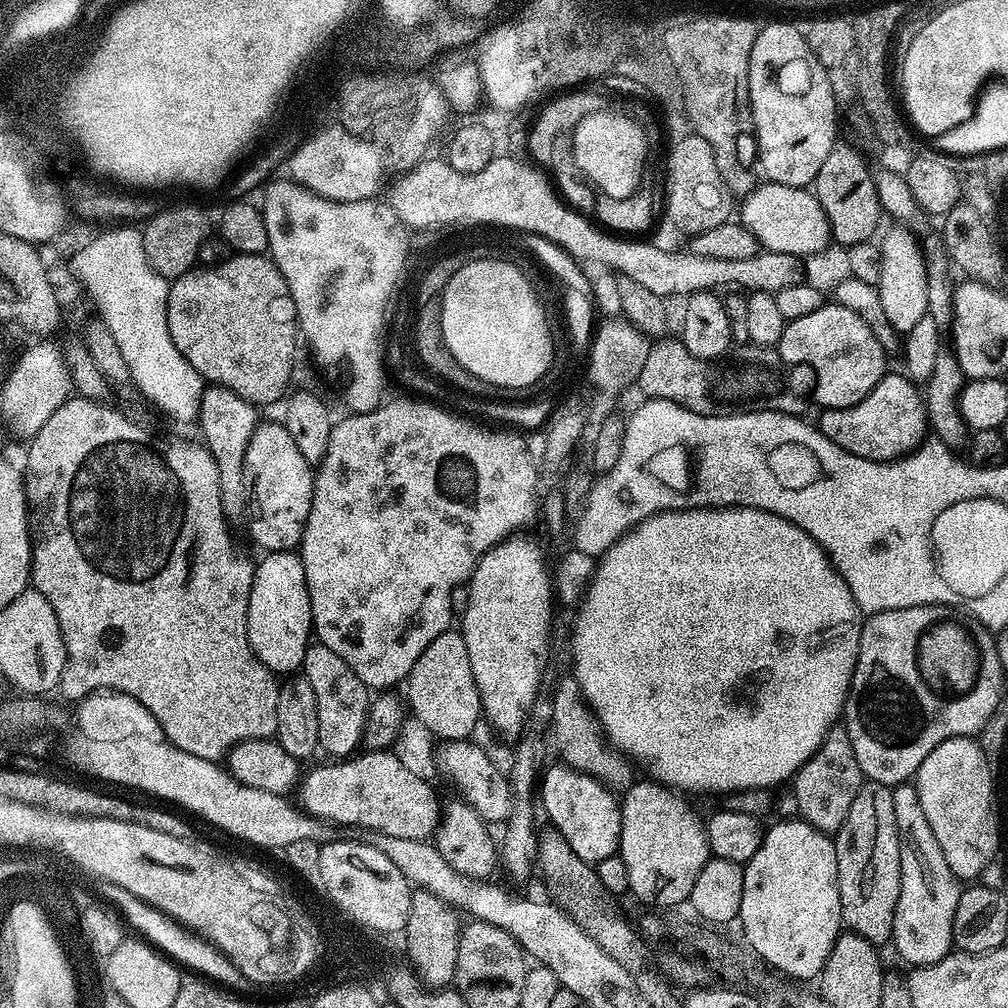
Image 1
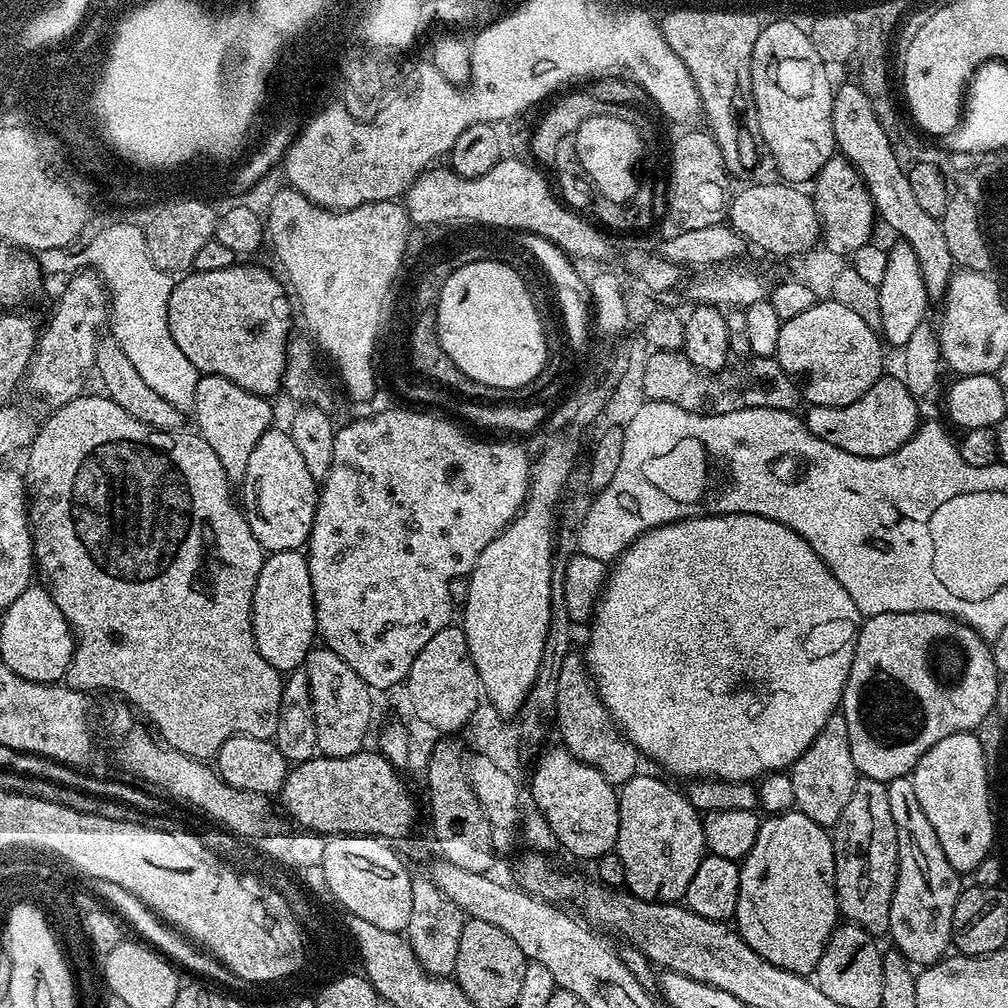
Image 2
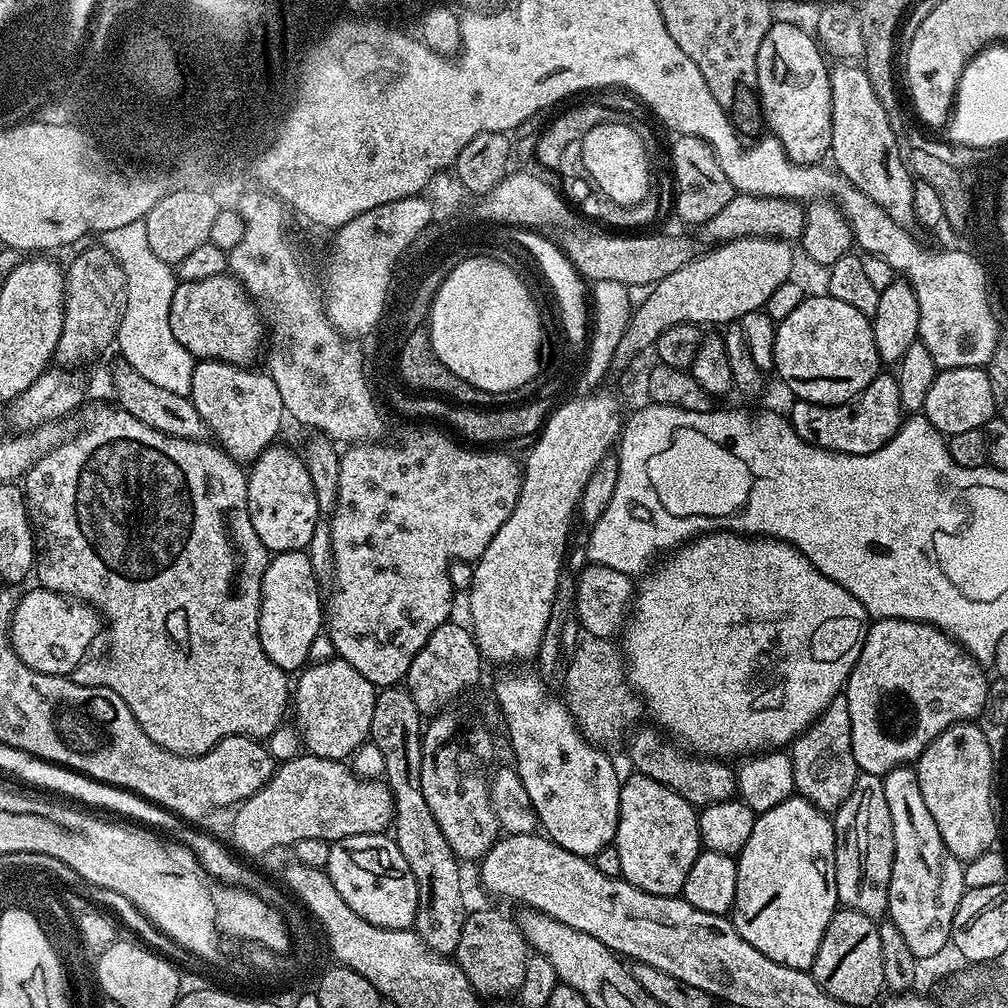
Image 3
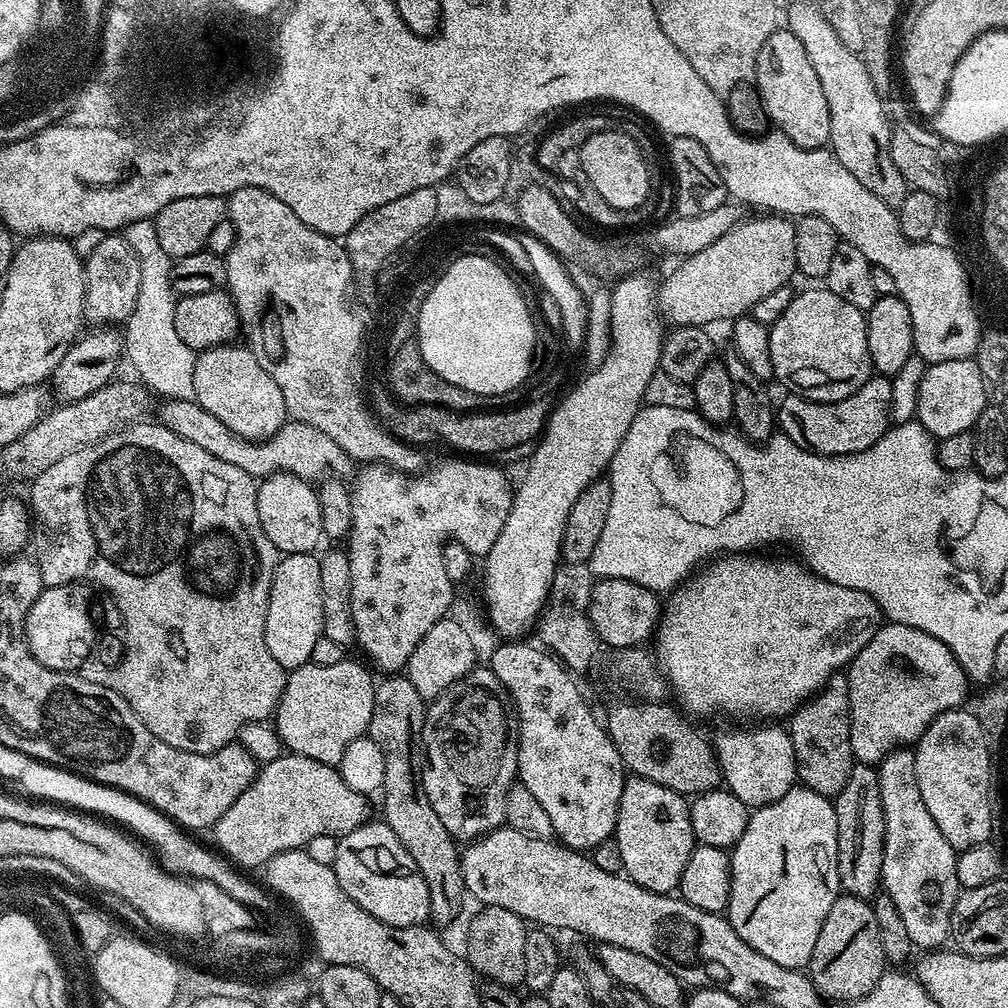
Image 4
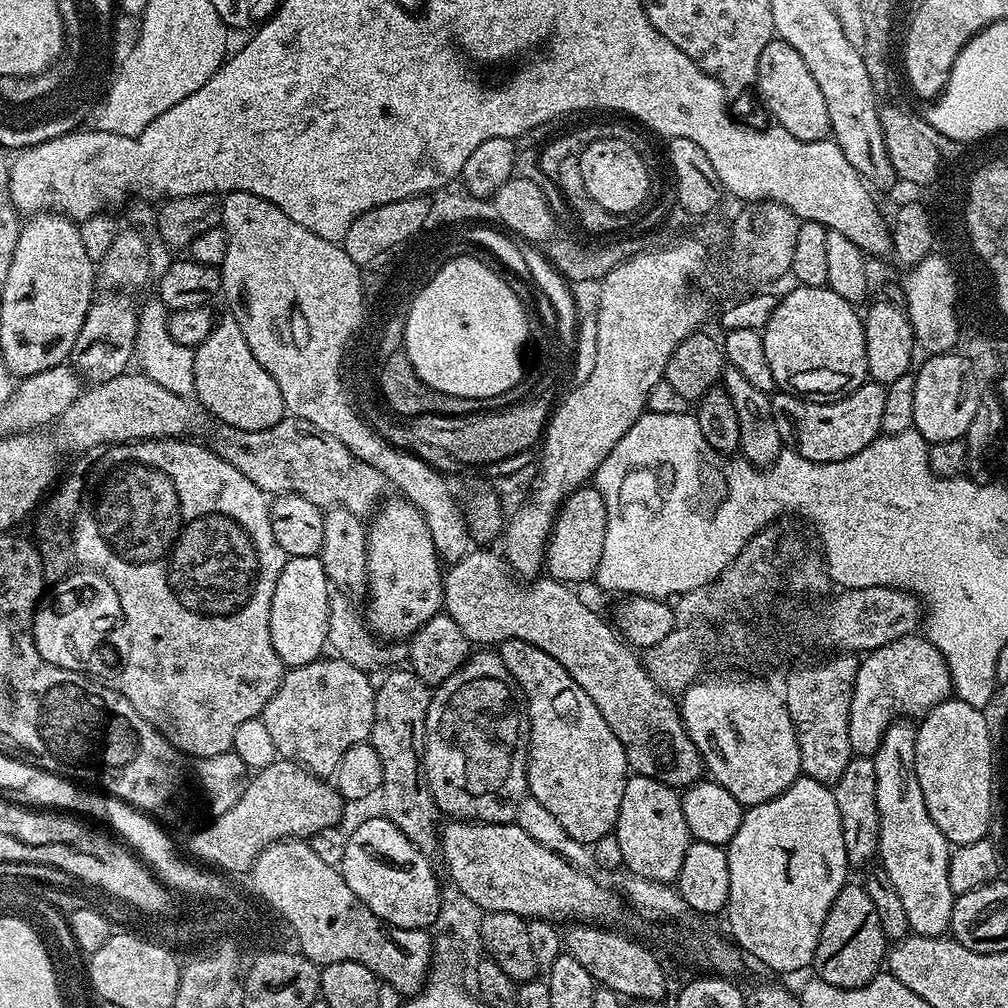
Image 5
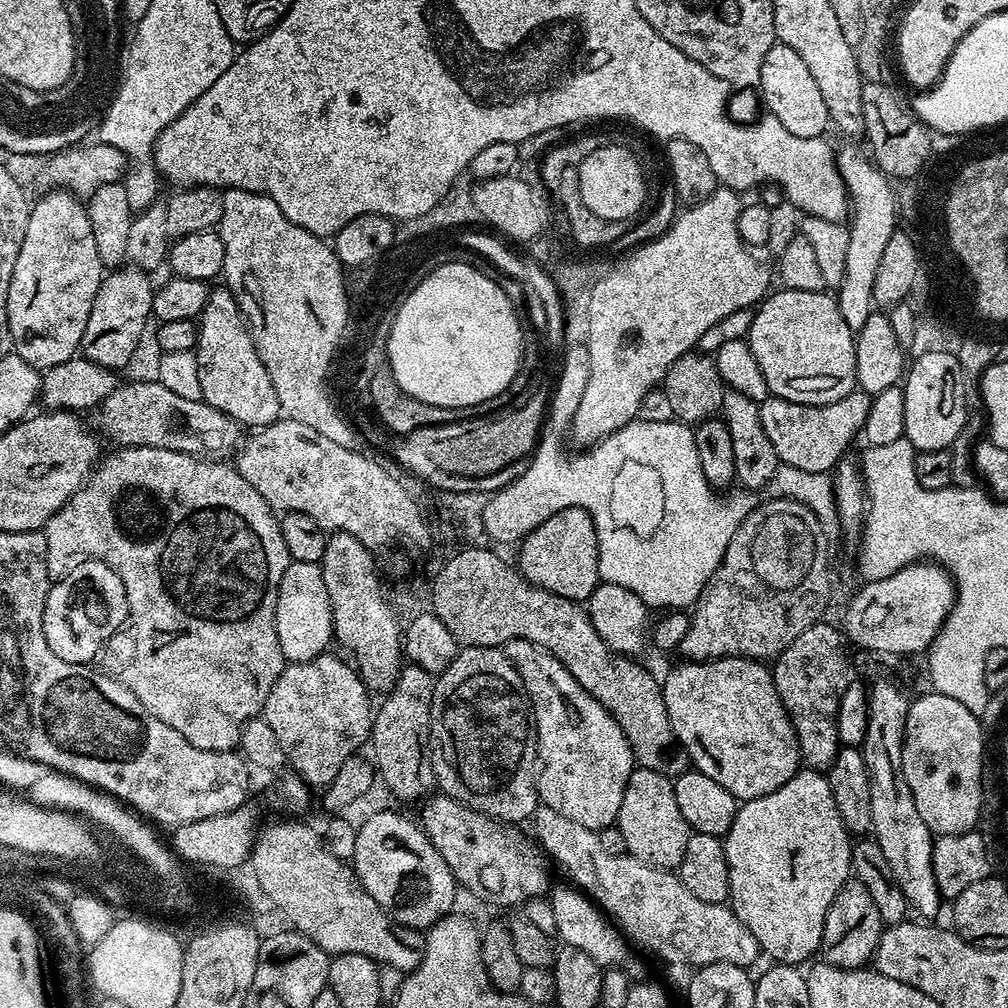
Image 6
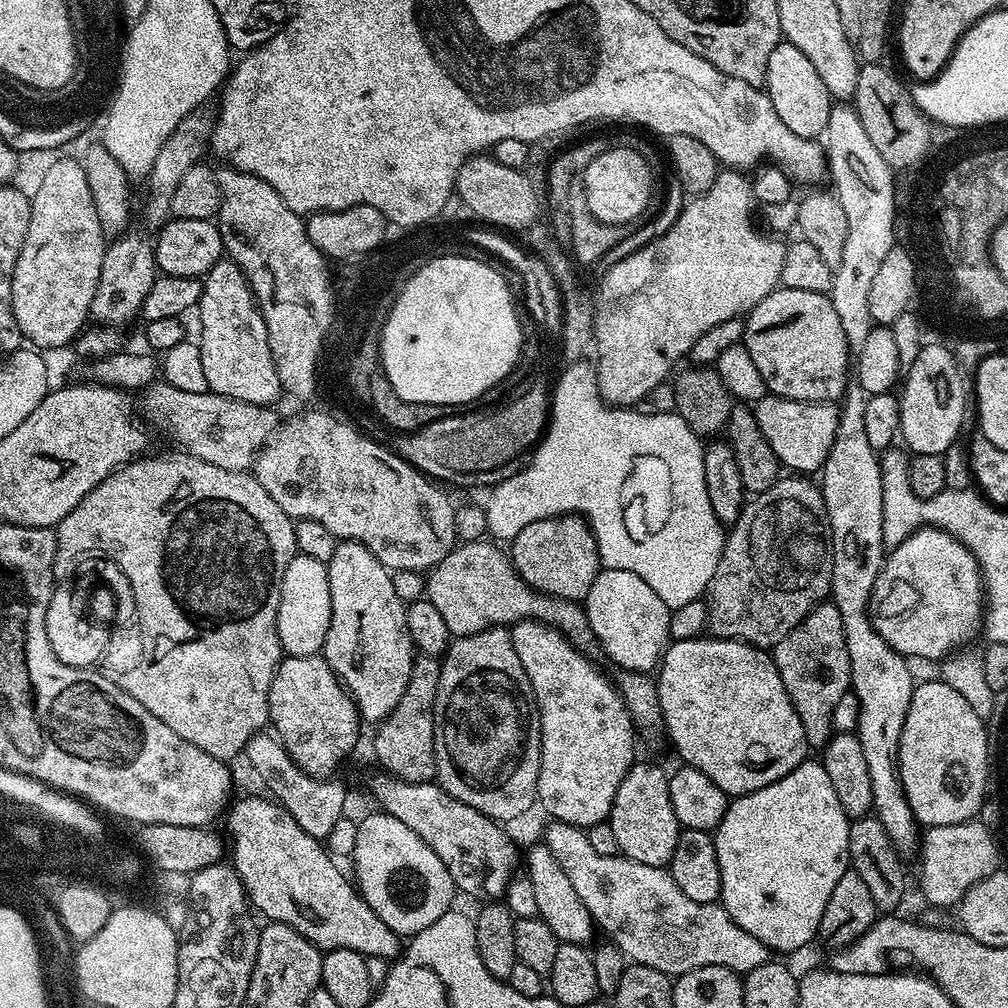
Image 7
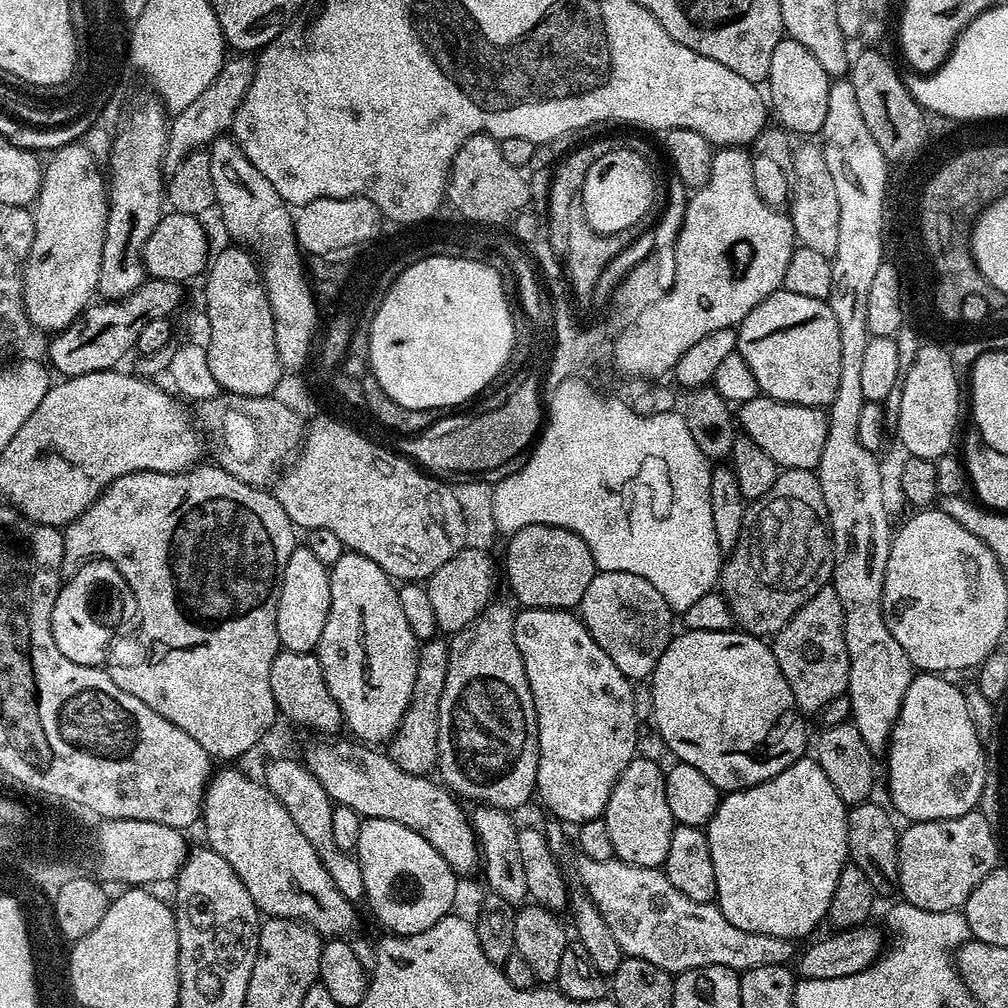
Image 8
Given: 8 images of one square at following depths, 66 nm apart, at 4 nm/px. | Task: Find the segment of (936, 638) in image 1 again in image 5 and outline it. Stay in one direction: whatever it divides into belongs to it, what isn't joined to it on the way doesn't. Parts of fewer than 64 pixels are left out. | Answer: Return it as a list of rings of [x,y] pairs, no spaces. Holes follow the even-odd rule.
[[[903,636],[880,648],[873,648],[860,660],[850,702],[848,729],[853,753],[857,756],[872,756],[875,753],[884,731],[893,723],[892,712],[901,712],[904,718],[920,718],[952,695],[950,670],[927,636]]]

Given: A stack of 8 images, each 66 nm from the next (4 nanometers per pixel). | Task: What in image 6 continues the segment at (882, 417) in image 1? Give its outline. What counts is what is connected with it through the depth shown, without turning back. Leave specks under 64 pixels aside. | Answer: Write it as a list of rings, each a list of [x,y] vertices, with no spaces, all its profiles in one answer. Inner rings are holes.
[[[857,390],[852,392],[846,398],[842,398],[838,402],[830,402],[829,404],[799,404],[798,402],[790,402],[786,398],[781,396],[769,395],[768,399],[759,401],[760,405],[760,416],[762,426],[766,430],[767,435],[770,437],[774,444],[774,449],[777,450],[777,456],[780,459],[781,465],[798,468],[800,470],[806,470],[807,472],[827,472],[831,473],[835,469],[836,465],[840,463],[841,460],[845,459],[849,455],[848,447],[855,442],[856,436],[858,437],[863,433],[864,423],[866,422],[868,415],[870,414],[870,408],[872,406],[873,397],[869,393],[863,390]]]

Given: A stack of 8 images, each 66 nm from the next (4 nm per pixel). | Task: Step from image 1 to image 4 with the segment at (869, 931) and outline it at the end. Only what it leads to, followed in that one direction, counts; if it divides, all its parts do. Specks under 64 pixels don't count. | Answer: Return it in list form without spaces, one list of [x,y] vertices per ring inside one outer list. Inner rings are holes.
[[[853,763],[846,786],[834,798],[838,818],[838,874],[847,895],[871,901],[881,891],[884,857],[884,811],[880,793],[880,774],[873,765]]]

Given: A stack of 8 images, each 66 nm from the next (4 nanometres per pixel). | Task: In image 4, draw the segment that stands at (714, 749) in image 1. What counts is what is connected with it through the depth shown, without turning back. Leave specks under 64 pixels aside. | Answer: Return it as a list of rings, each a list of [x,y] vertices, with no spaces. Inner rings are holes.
[[[724,554],[713,559],[699,574],[679,585],[665,599],[660,613],[660,623],[654,637],[654,655],[661,672],[668,680],[671,695],[676,695],[675,703],[679,705],[689,717],[712,716],[715,712],[725,712],[728,716],[764,716],[760,718],[780,718],[776,716],[791,717],[792,713],[806,700],[812,699],[824,684],[837,675],[841,670],[847,669],[852,659],[874,638],[876,631],[882,623],[882,613],[878,602],[870,598],[870,594],[862,594],[862,590],[838,588],[828,580],[823,580],[815,572],[809,570],[803,563],[795,564],[792,560],[767,560],[764,554]]]

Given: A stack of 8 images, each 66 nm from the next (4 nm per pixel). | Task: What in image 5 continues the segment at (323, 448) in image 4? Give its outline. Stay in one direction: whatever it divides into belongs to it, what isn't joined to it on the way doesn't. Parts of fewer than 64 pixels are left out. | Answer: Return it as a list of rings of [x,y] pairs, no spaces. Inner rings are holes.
[[[285,415],[266,430],[238,430],[222,423],[215,427],[210,441],[212,453],[246,474],[265,494],[293,492],[306,498],[306,502],[314,502],[321,510],[345,508],[358,517],[371,513],[385,495],[382,473],[354,458],[338,438],[297,416]]]

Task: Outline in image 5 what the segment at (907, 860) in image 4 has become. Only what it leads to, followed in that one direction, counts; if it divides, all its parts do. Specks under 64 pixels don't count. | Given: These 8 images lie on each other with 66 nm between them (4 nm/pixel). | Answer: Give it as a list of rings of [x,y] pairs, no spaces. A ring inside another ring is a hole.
[[[908,722],[900,723],[904,724],[889,724],[872,756],[880,815],[878,860],[886,874],[890,874],[894,890],[898,890],[909,929],[917,936],[937,937],[945,935],[952,923],[954,897],[948,870],[950,845],[942,830],[934,826],[934,818],[930,818],[926,810],[926,798],[922,798],[922,786],[918,786],[914,762],[916,728]]]

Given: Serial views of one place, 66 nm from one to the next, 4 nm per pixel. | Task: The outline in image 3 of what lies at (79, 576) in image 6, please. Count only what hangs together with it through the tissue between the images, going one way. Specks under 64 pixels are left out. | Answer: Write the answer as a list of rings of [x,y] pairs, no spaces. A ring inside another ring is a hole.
[[[33,586],[25,596],[21,595],[16,604],[16,612],[12,616],[12,644],[16,653],[18,654],[22,662],[26,662],[26,666],[30,666],[30,670],[38,670],[42,674],[54,674],[55,676],[67,676],[71,677],[72,671],[81,664],[84,660],[84,655],[86,650],[92,643],[97,640],[101,635],[102,626],[99,620],[99,617],[87,606],[84,604],[76,603],[74,600],[70,599],[67,596],[60,596],[57,592],[51,592],[45,588],[39,586]]]

